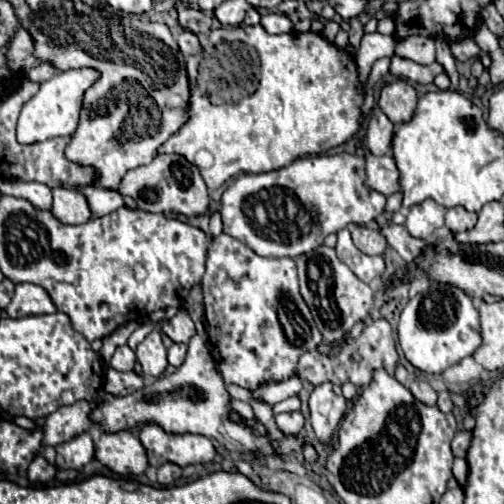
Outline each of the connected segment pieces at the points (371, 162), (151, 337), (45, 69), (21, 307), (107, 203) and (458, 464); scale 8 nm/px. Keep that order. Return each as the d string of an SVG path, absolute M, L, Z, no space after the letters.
M366 154L366 182L370 190L376 190L384 196L398 192L396 188L396 164L392 156L374 156Z
M152 330L136 348L136 358L142 366L144 376L158 378L164 374L168 360L166 360L166 348L162 344L162 334L158 330Z
M42 64L42 66L34 66L34 68L24 76L24 80L42 84L44 80L50 80L54 74L56 74L56 70L52 68L52 64Z
M16 284L12 302L6 308L10 318L22 318L30 314L54 314L56 306L50 294L36 284Z
M76 184L76 186L70 186L70 188L72 188L72 190L78 190L78 192L86 198L86 202L88 202L88 206L90 206L90 210L92 210L92 220L96 220L96 218L100 218L100 216L106 216L106 214L114 212L116 208L124 206L122 194L118 194L118 192L94 188L92 184L86 184L86 186Z
M455 458L452 466L453 476L461 486L464 486L468 477L469 469L464 458Z

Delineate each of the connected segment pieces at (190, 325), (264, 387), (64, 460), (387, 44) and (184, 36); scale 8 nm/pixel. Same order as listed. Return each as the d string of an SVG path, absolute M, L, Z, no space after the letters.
M180 308L176 312L176 316L162 322L162 334L166 334L172 342L188 344L190 338L196 334L196 330L194 330L194 322L188 316L188 312L184 308Z
M292 376L284 382L264 382L260 384L256 390L252 390L252 398L258 400L258 402L266 402L270 406L290 398L290 396L298 396L300 394L300 388L302 388L302 382L298 376Z
M88 432L76 436L72 442L58 444L56 450L58 450L58 462L60 462L62 470L66 470L66 468L80 470L94 458L94 444L92 444L92 438Z
M380 32L364 34L360 50L356 52L356 64L358 64L358 74L360 74L358 86L368 84L370 68L378 58L394 54L394 44L396 44L396 40L392 36L382 36Z
M184 30L180 36L178 36L178 46L182 54L196 54L201 52L201 44L196 34L190 30Z

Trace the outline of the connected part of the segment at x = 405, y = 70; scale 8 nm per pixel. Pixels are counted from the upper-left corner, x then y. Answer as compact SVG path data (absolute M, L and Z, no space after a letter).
M392 56L390 72L396 74L396 76L402 76L402 78L420 82L420 84L430 84L440 72L444 72L444 68L438 62L434 62L430 66L422 66L422 64L416 64L412 60L404 60L404 58Z

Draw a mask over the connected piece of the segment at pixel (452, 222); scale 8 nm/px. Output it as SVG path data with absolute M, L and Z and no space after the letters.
M460 206L456 208L450 208L446 212L446 226L452 230L452 232L464 232L464 230L470 230L478 220L478 214L474 212L468 212Z

